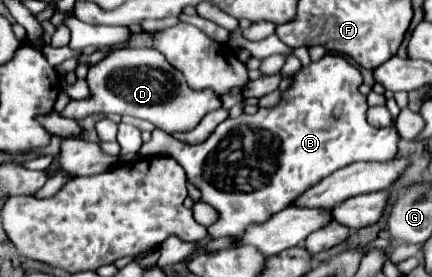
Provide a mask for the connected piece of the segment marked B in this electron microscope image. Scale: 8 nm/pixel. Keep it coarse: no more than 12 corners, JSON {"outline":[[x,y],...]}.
{"outline":[[328,52],[276,108],[200,144],[154,130],[242,236],[338,168],[396,156],[362,74]]}

